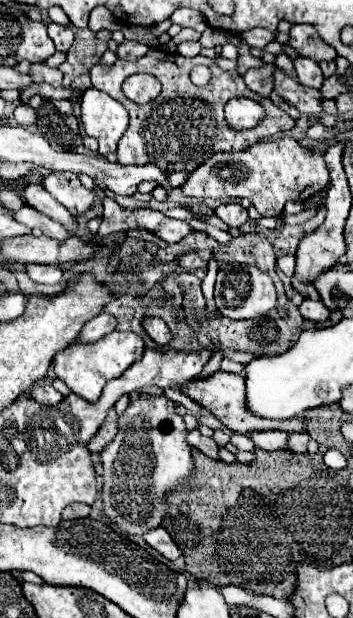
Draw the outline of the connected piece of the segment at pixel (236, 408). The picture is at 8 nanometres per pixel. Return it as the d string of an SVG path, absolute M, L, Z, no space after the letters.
M216 371L214 375L206 379L192 379L188 385L180 387L182 393L186 393L190 399L206 407L212 415L216 415L228 429L238 431L238 433L252 433L252 431L284 431L284 433L304 433L306 431L306 421L302 417L292 417L284 421L272 421L272 419L262 419L254 415L248 409L246 403L246 379L244 375L234 375L234 373L224 373Z

